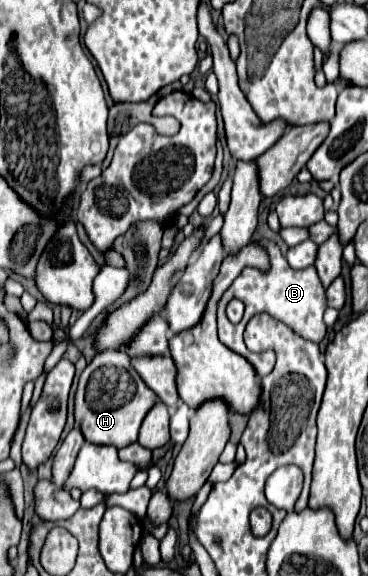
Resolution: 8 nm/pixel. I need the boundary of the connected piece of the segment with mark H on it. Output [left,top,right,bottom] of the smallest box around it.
[74,348,158,448]

